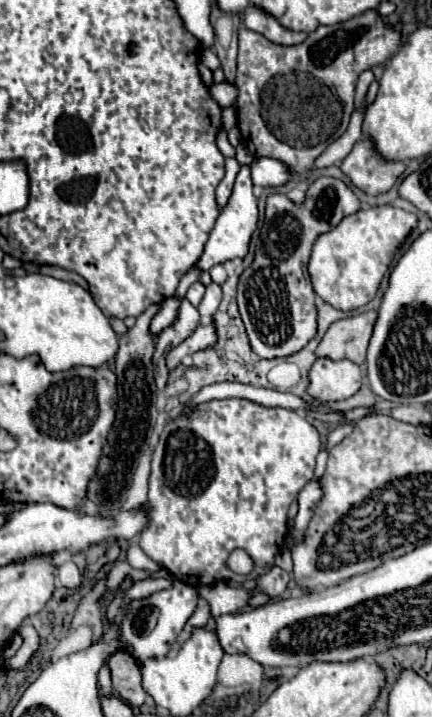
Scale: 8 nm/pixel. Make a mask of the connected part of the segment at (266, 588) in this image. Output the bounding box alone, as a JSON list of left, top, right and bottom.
[256,566,288,598]

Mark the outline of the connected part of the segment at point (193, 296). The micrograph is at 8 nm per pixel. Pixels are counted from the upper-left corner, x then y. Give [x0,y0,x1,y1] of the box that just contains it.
[186,282,204,306]

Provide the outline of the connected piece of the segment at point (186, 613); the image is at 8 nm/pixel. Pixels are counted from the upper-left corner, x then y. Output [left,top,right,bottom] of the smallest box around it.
[122,580,198,662]

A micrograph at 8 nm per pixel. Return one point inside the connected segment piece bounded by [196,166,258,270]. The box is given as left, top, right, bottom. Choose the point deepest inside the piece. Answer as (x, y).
(229, 240)

